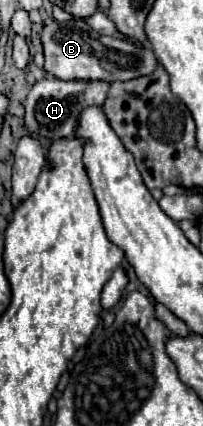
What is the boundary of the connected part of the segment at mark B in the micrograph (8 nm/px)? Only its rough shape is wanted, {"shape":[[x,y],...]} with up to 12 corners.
{"shape":[[88,23],[44,27],[44,69],[72,81],[130,81],[158,69],[150,45]]}

